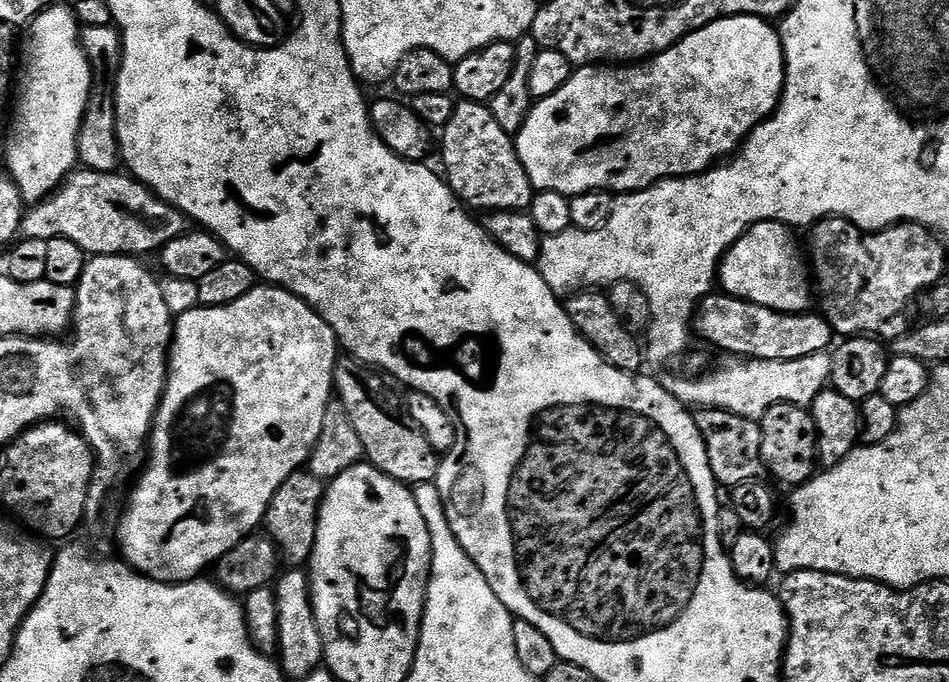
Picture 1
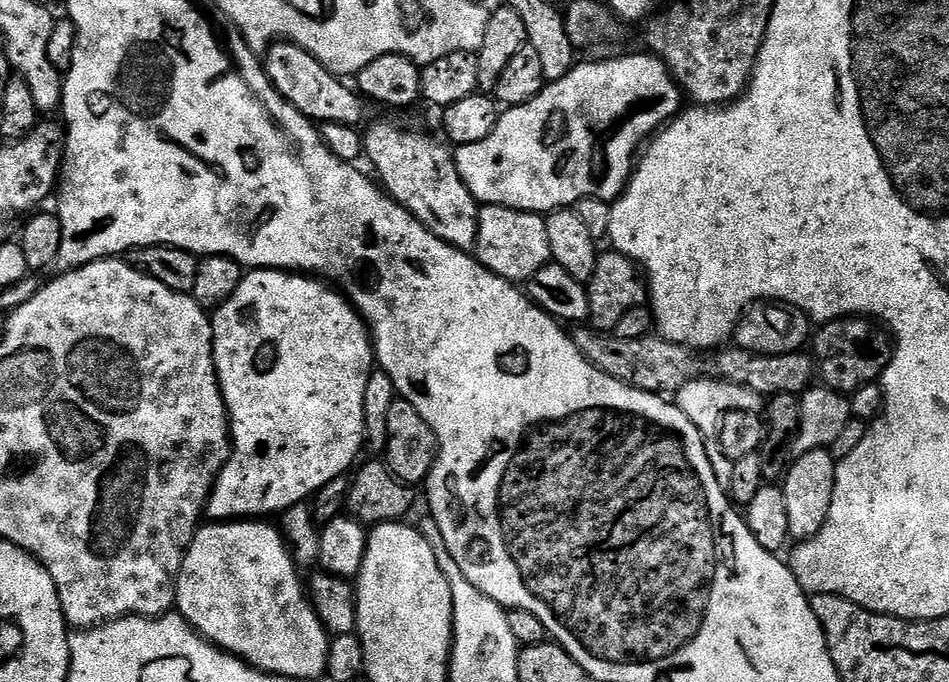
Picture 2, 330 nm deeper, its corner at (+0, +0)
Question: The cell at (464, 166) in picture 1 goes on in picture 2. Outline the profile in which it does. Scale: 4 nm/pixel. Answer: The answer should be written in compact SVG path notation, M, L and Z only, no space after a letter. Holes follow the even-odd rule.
M493 204L483 205L478 218L474 255L483 268L490 269L494 274L513 282L527 282L552 260L545 217L535 212L519 212Z

